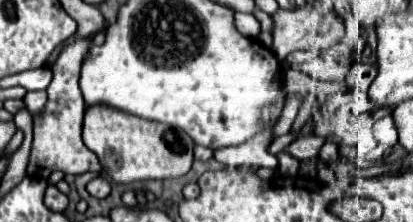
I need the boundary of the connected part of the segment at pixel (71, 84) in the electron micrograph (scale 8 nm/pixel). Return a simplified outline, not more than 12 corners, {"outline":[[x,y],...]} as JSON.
{"outline":[[92,35],[66,45],[34,117],[28,175],[100,173],[78,87]]}

